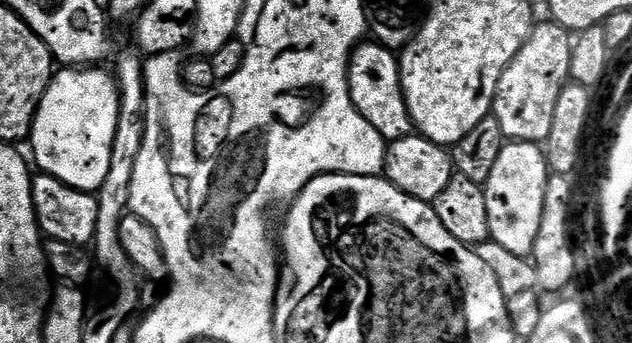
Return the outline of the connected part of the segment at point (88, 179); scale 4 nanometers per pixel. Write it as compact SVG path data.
M104 67L61 68L42 95L30 138L32 153L36 156L36 165L41 174L56 177L70 187L91 194L95 194L102 187L102 179L106 179L106 171L110 167L110 147L114 143L120 110L120 89L116 86L116 78L109 70L107 73L100 68Z

